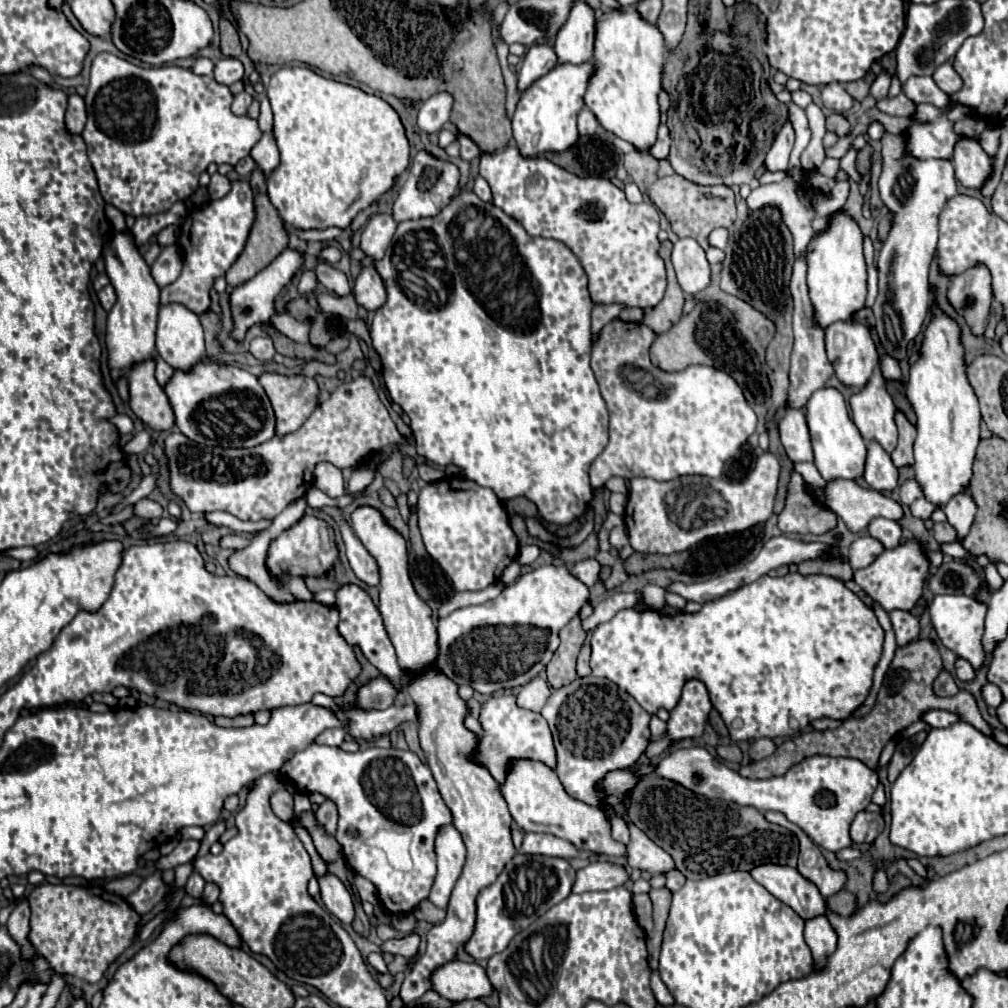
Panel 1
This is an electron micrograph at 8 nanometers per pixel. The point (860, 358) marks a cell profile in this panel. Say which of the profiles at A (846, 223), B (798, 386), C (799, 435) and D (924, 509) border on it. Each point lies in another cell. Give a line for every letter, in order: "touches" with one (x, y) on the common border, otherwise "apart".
A: touches (838, 320)
B: touches (826, 352)
C: apart
D: apart

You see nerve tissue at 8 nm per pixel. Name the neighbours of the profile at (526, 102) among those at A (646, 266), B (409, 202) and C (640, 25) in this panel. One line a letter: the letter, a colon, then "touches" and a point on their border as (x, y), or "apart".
A: touches (527, 155)
B: apart
C: touches (589, 82)

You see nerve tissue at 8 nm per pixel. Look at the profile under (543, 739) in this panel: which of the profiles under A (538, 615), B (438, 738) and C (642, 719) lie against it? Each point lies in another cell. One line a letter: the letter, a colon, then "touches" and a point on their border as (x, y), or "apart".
A: touches (499, 692)
B: touches (484, 764)
C: touches (552, 738)

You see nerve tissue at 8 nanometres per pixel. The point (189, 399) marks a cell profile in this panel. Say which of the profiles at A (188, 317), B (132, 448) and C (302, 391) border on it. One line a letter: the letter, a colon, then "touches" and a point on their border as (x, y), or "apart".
A: touches (189, 367)
B: apart
C: touches (270, 404)

